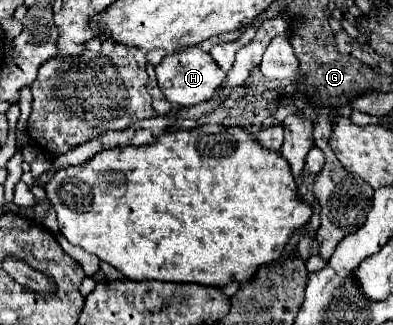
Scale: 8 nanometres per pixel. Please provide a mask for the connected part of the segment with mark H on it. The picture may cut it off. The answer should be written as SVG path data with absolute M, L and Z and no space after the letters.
M199 46L167 54L165 60L159 66L155 66L155 72L157 72L157 84L159 84L161 92L165 94L165 100L169 100L171 104L177 104L177 106L193 106L193 104L211 100L215 96L217 88L225 80L225 72Z

